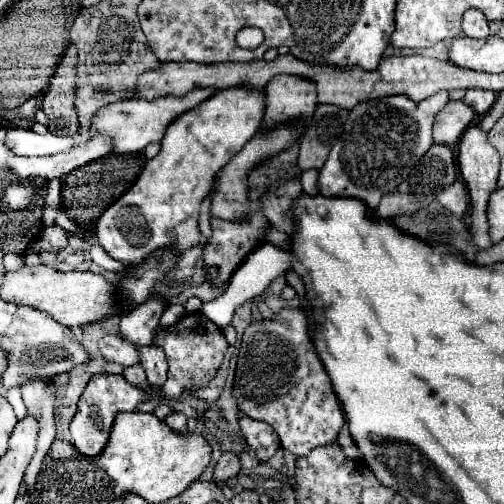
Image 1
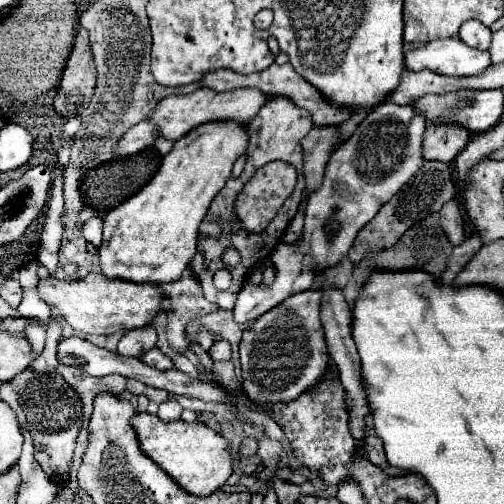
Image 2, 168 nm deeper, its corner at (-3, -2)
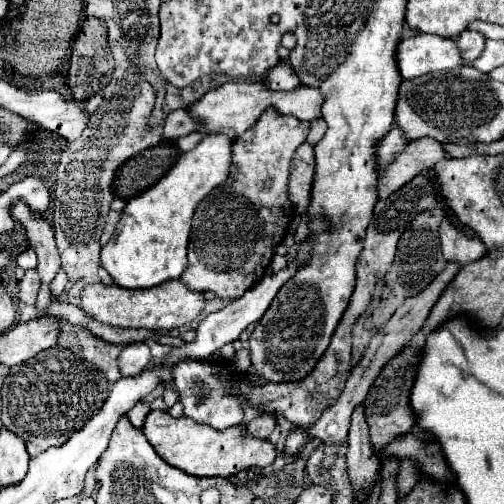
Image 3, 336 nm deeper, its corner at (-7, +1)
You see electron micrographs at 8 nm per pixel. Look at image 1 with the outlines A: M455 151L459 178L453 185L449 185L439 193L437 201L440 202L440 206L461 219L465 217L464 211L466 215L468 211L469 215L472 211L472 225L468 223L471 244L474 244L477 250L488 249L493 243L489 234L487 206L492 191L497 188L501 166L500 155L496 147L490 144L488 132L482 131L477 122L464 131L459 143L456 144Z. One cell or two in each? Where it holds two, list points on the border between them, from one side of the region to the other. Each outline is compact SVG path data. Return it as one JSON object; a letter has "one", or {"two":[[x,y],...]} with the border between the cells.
{"A":{"two":[[459,178],[467,192],[469,210]]}}

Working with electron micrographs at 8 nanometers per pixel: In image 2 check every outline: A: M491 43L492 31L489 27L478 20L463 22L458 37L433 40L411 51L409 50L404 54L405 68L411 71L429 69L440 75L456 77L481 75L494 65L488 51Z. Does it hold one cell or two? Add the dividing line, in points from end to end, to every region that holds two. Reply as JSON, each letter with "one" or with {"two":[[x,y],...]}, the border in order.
{"A":{"two":[[457,37],[474,48],[487,50]]}}

